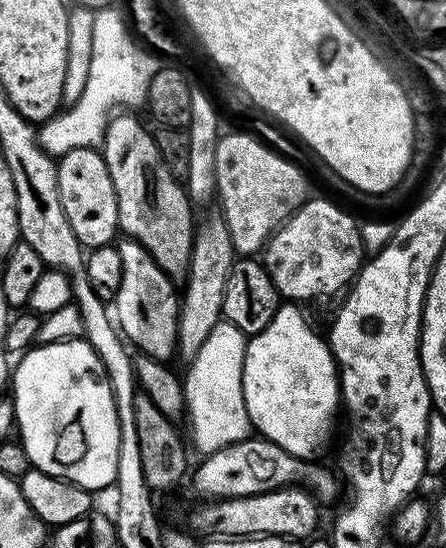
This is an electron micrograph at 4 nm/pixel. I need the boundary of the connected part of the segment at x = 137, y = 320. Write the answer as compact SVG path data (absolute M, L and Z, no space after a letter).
M122 236L120 240L115 246L122 261L122 273L118 289L111 298L116 328L130 346L137 348L138 354L168 362L177 346L178 290L173 290L174 282L136 239Z

